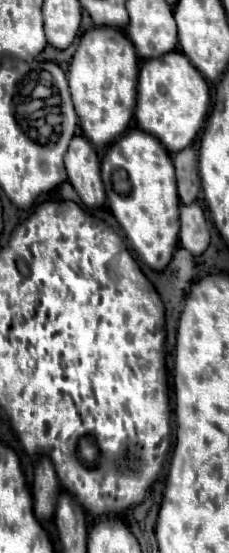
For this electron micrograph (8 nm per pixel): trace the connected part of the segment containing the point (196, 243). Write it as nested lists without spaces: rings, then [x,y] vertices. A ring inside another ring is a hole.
[[[193,202],[189,206],[181,204],[181,232],[179,232],[179,242],[193,256],[201,256],[207,250],[207,246],[209,246],[209,232],[207,232],[207,226],[205,226],[205,214],[203,214],[203,210],[201,210],[201,206],[197,202]]]

